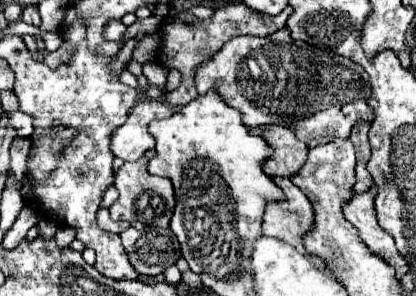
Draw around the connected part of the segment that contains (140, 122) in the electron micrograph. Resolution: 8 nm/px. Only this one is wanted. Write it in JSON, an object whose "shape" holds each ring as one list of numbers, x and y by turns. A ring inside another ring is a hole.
{"shape":[[158,100,138,102,128,114,128,120,122,124,122,128,116,128,116,132,112,132,110,136,112,152,122,160,138,160,146,150,152,150,156,142,146,130,148,122,154,118,168,118,172,114,174,108,164,102]]}

